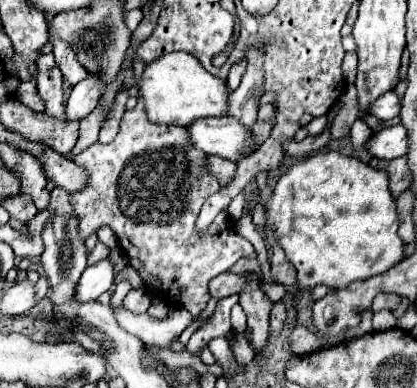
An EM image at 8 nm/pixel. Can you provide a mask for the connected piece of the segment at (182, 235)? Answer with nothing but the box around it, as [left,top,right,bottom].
[69,99,255,317]

